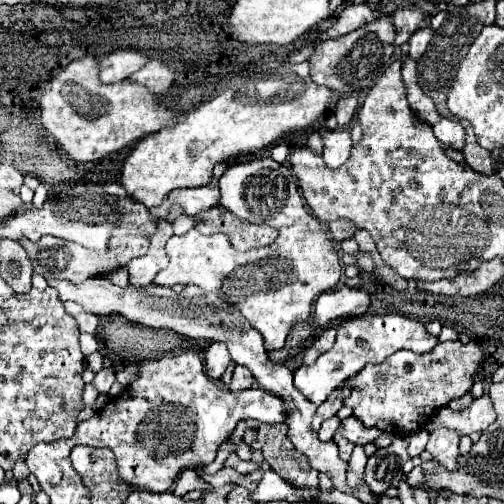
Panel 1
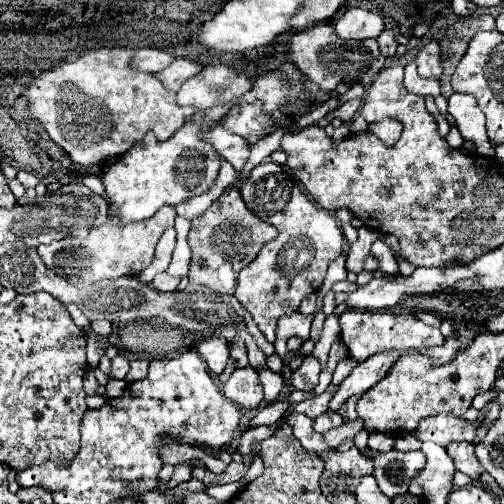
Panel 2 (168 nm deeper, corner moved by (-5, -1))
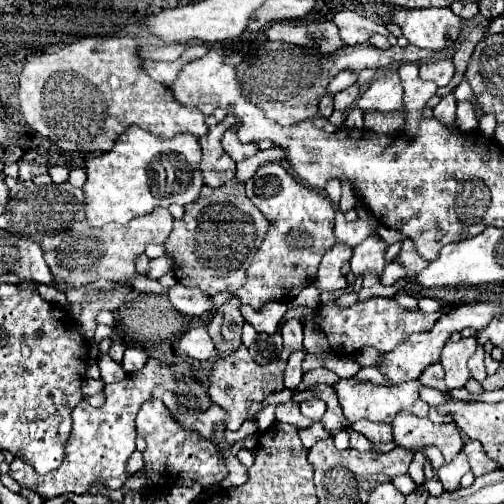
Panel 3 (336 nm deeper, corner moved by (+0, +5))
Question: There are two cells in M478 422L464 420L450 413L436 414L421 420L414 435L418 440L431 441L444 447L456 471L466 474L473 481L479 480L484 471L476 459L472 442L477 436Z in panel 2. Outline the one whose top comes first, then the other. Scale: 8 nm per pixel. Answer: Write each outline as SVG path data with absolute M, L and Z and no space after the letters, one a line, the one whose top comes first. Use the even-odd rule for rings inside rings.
M450 413L436 414L421 420L414 435L418 440L431 441L441 447L450 442L470 442L477 436L478 422L464 420Z
M465 441L450 442L448 447L444 447L449 458L453 460L456 471L466 474L473 481L477 481L485 471L477 461L474 449L475 446L472 443Z

